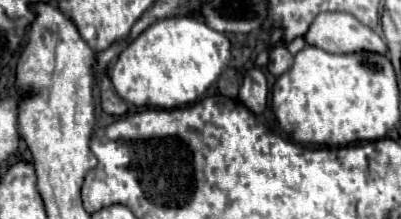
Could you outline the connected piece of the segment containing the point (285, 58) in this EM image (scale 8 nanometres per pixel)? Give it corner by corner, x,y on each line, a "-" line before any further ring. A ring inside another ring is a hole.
277,45
277,47
271,49
271,53
269,53
269,71
271,71
271,75
279,77
281,73
285,73
291,67
291,63
293,63
293,55
287,51
287,47

